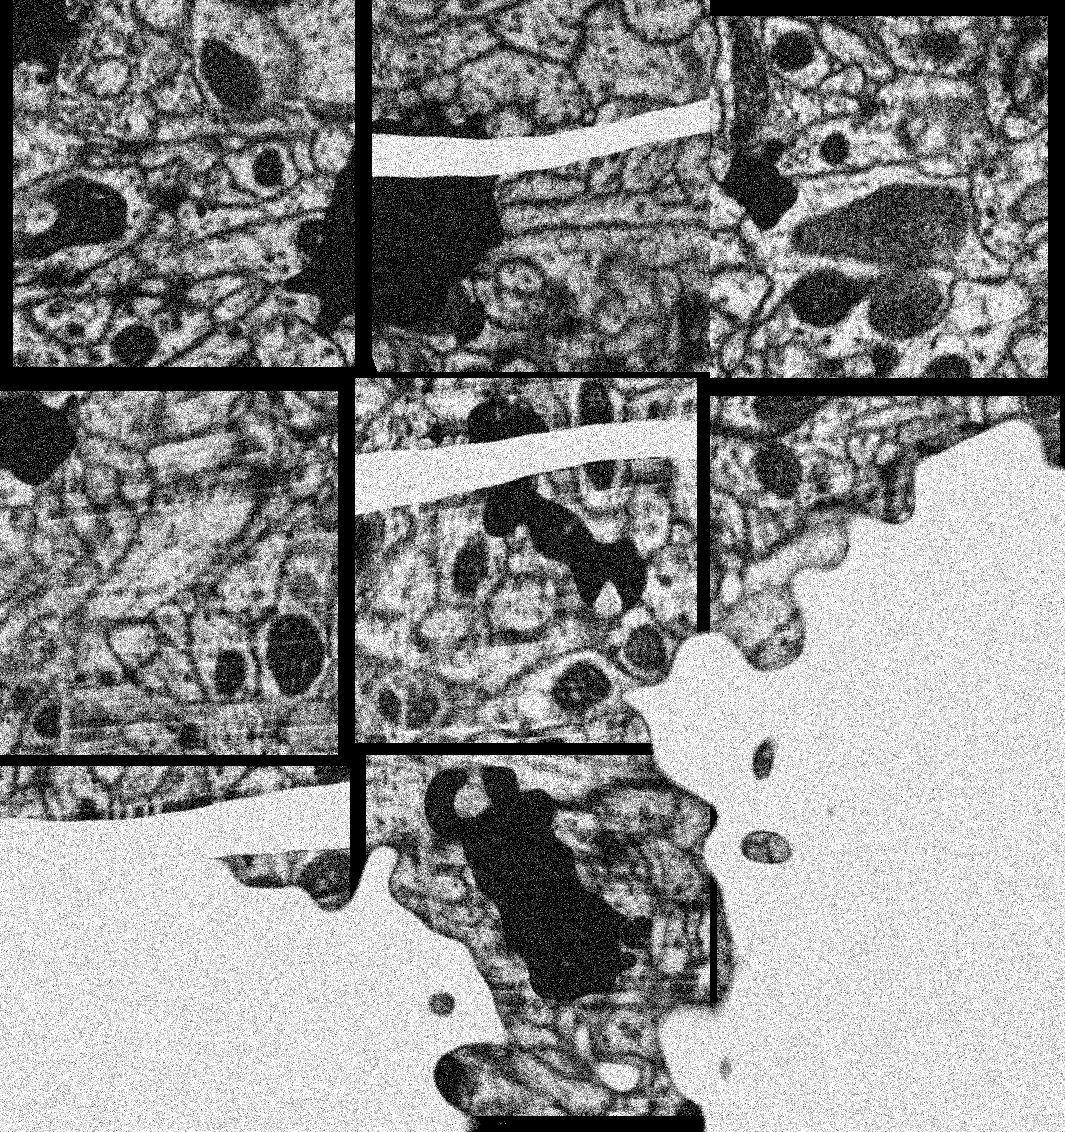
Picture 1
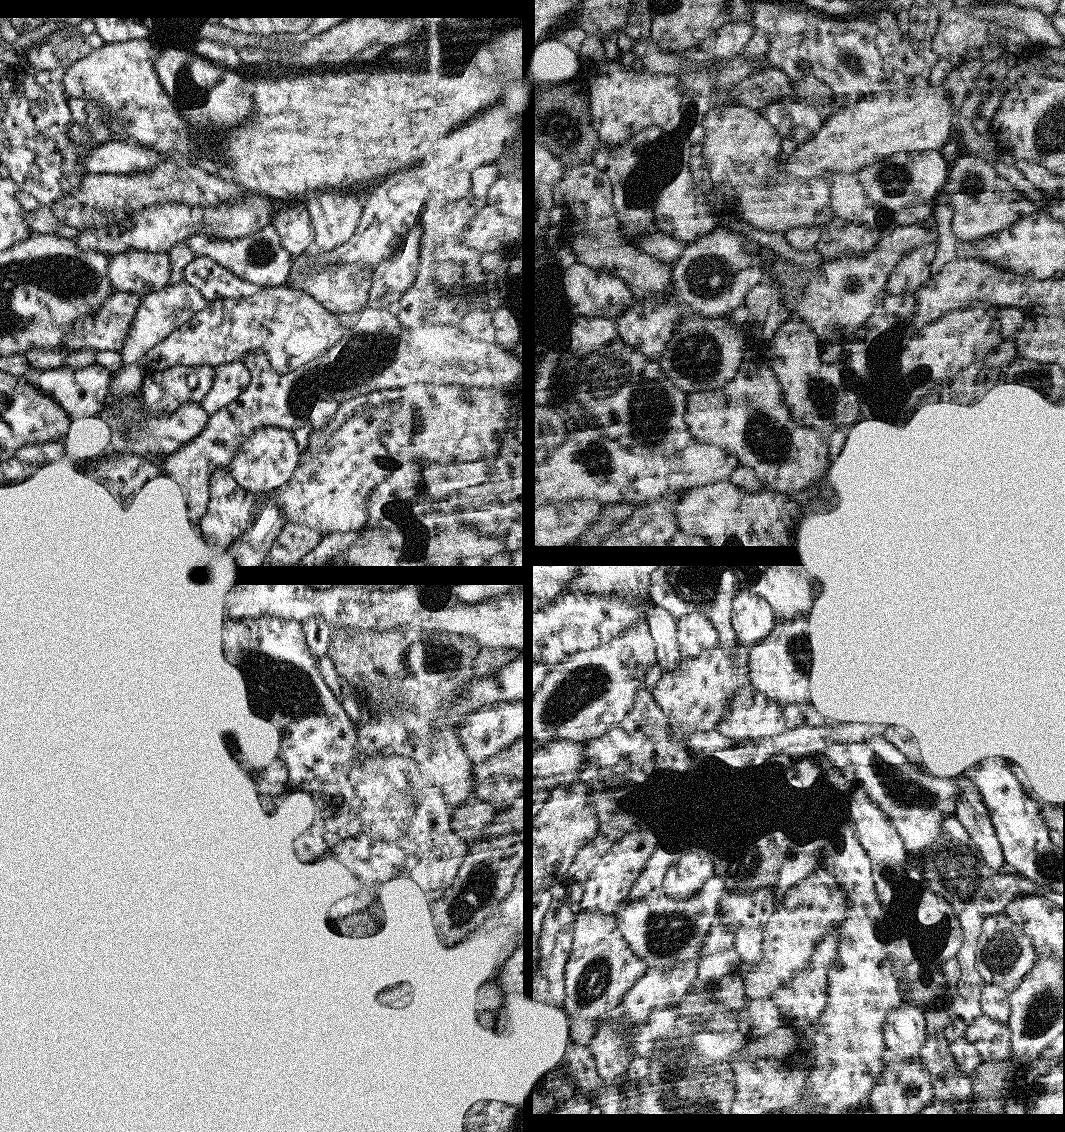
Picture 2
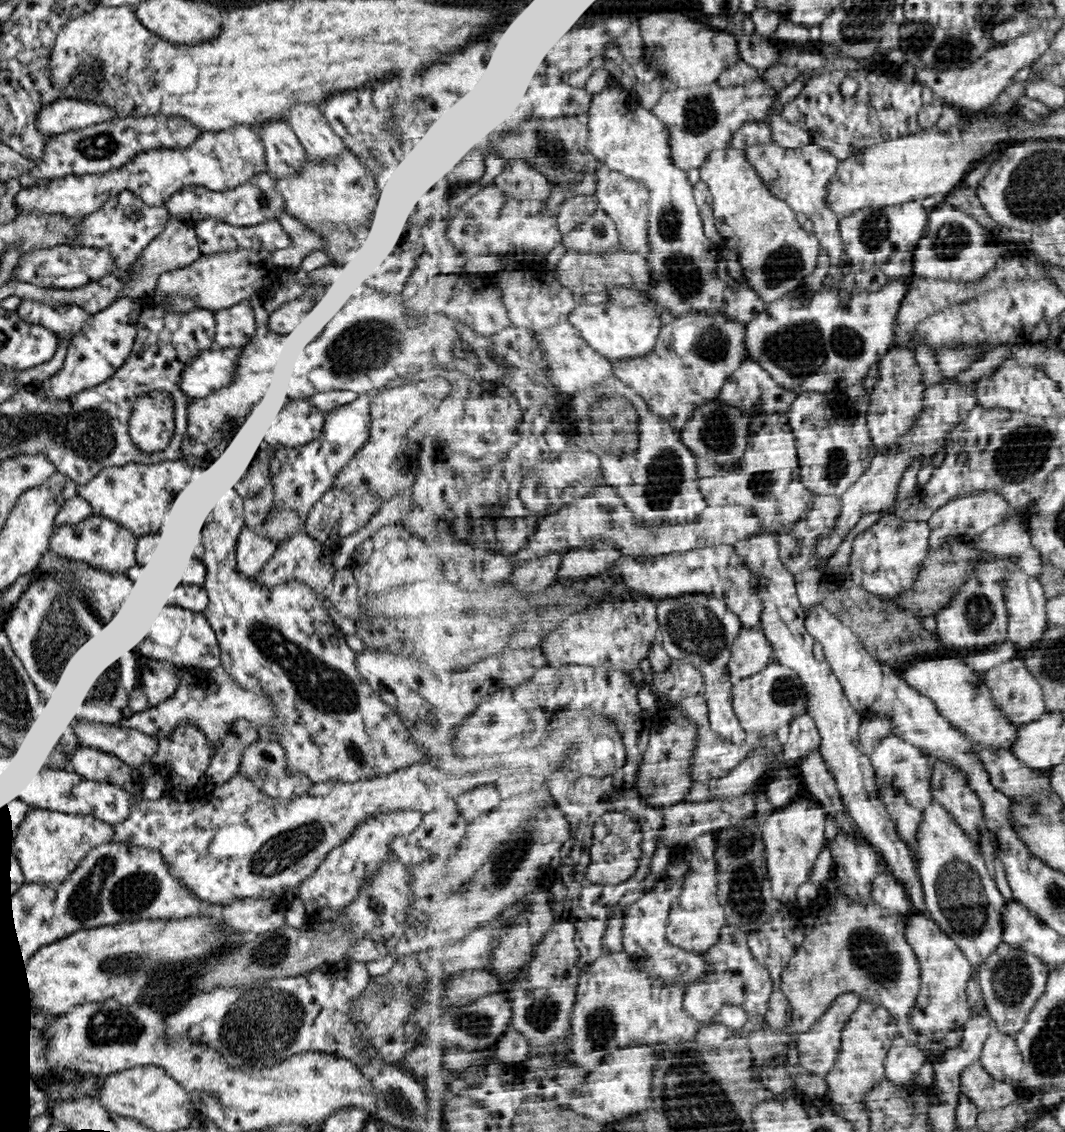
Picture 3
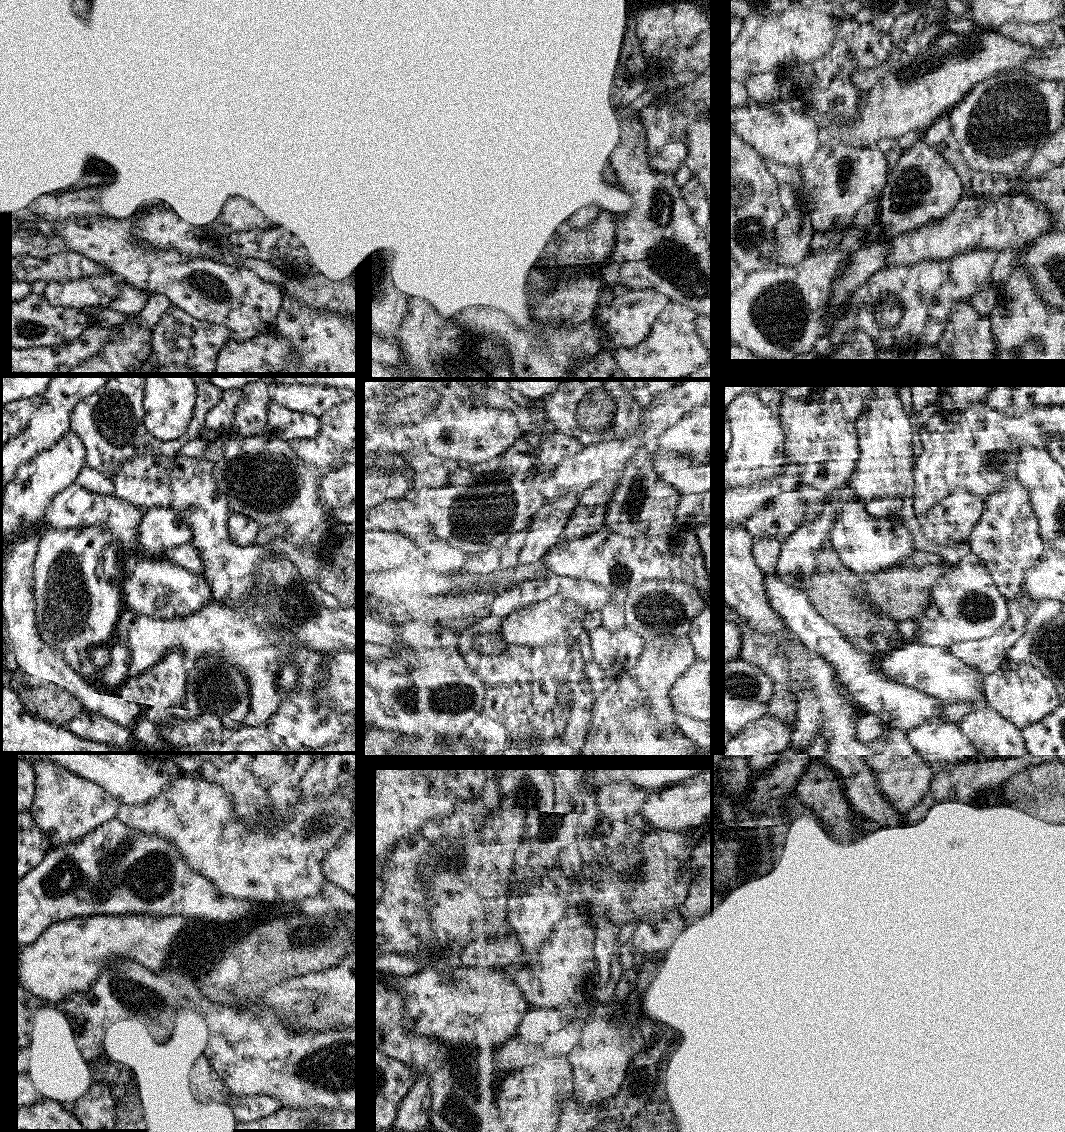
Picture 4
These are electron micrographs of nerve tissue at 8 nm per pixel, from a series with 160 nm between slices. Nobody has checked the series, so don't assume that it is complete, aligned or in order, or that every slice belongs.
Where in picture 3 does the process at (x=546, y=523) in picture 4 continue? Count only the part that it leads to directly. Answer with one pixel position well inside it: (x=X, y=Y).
(x=533, y=576)

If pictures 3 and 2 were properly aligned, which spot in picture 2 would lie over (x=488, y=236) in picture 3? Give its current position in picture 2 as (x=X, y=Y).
(x=477, y=245)

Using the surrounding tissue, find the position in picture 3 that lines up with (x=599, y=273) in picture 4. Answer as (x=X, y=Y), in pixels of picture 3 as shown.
(x=605, y=280)

